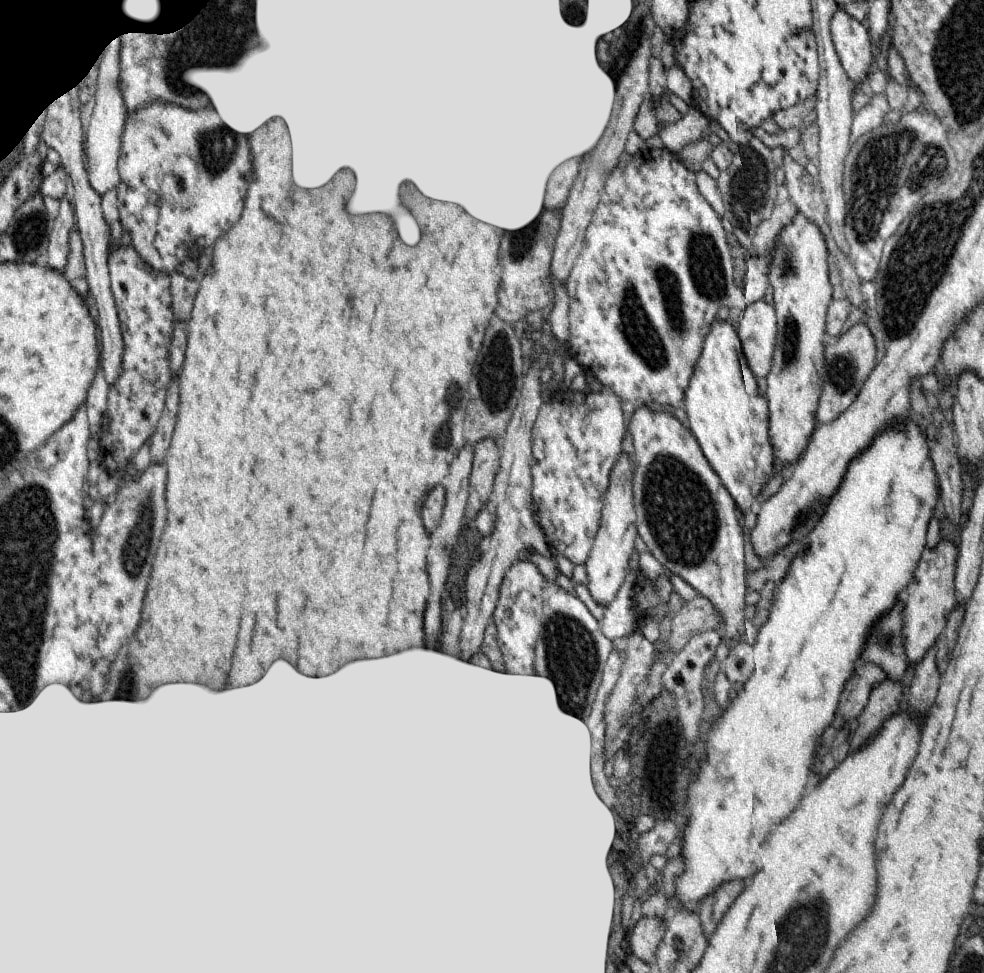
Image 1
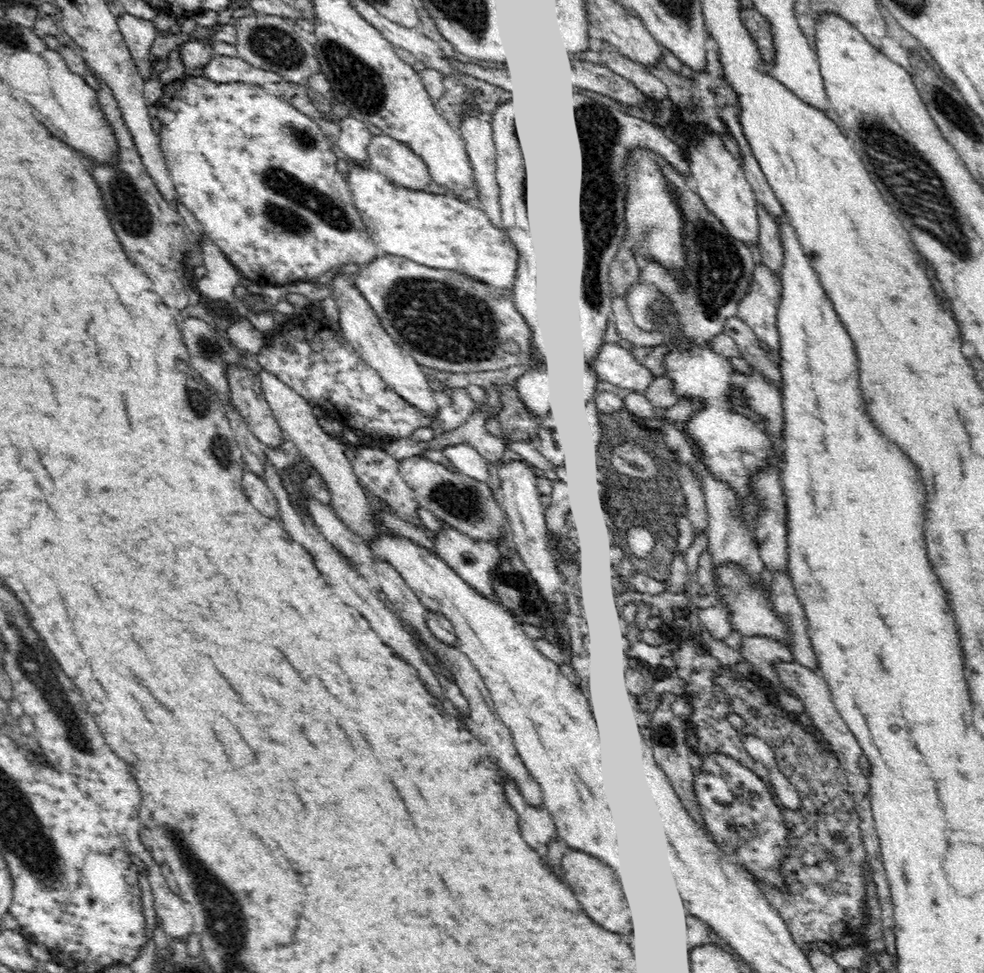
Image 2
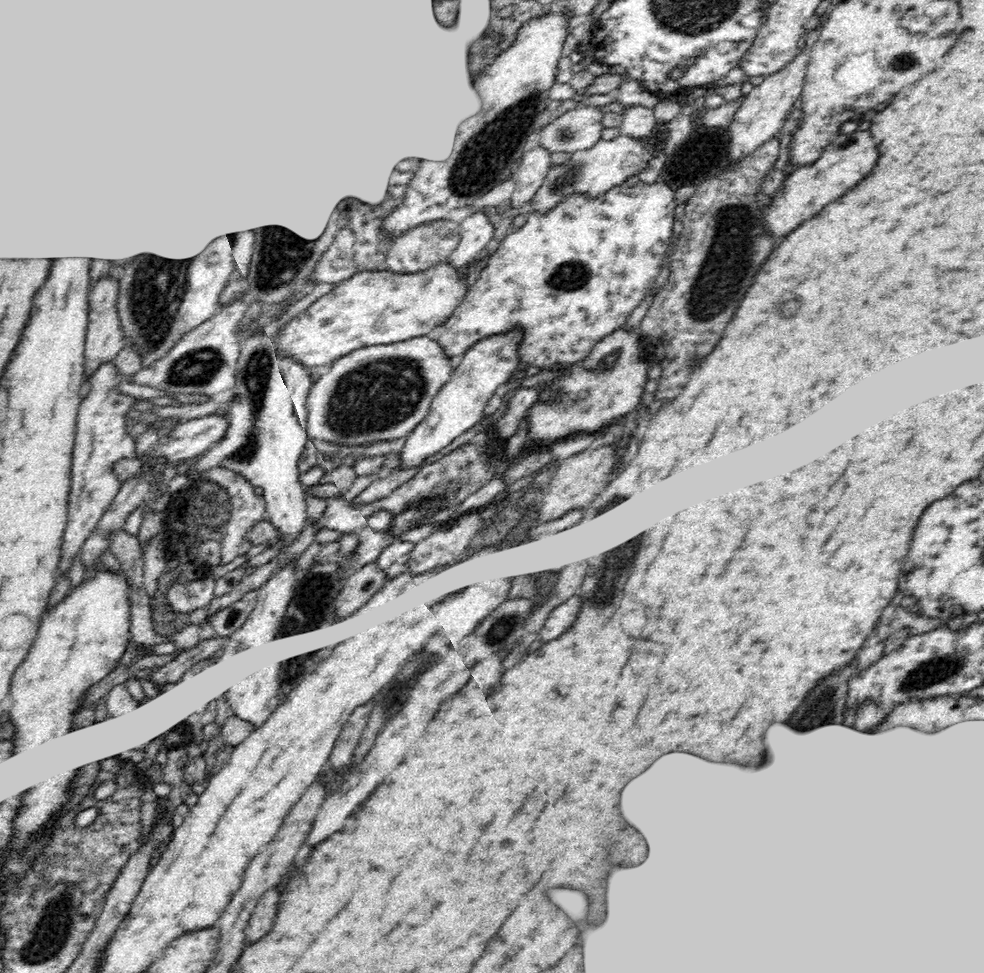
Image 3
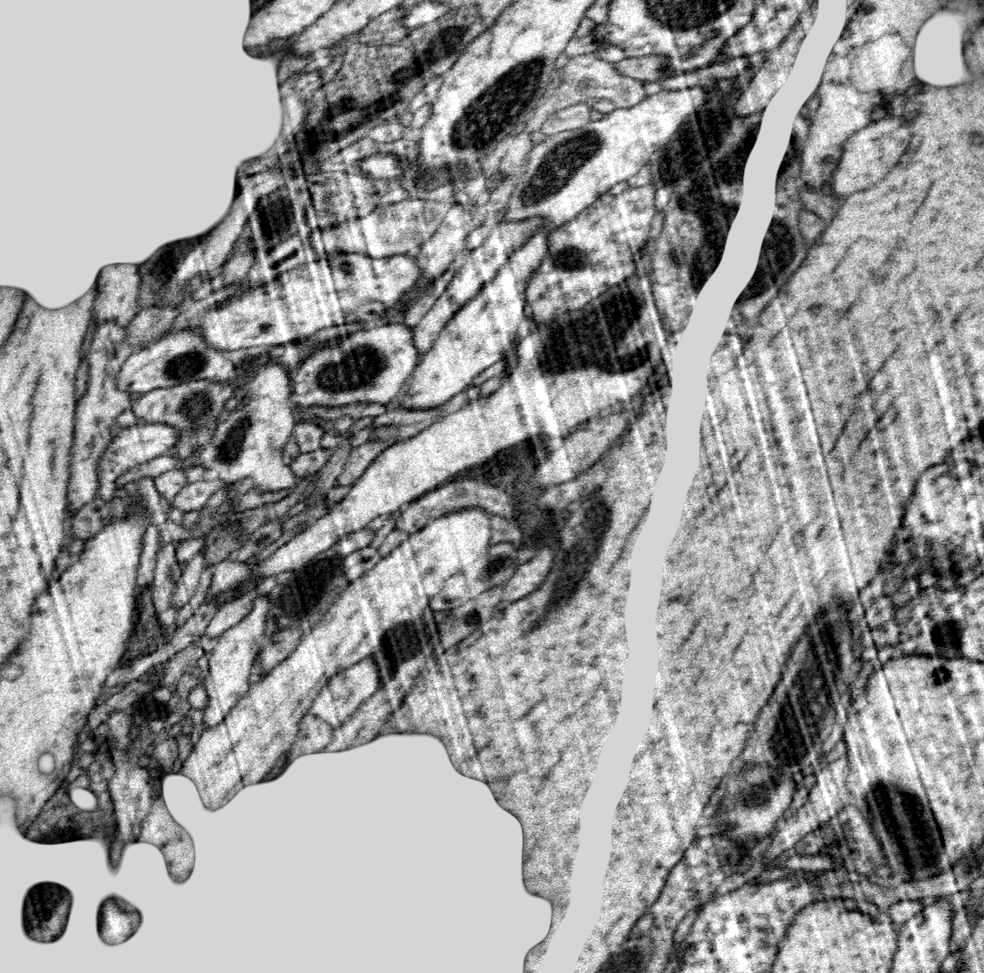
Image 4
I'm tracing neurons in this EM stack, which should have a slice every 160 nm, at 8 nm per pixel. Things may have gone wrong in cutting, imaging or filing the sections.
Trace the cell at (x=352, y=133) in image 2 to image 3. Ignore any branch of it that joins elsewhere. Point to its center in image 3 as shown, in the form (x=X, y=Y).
(x=475, y=233)

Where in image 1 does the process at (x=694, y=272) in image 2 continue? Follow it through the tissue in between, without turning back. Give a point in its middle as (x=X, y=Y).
(x=885, y=640)

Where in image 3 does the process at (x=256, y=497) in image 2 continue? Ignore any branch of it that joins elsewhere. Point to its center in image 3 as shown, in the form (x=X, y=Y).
(x=561, y=617)

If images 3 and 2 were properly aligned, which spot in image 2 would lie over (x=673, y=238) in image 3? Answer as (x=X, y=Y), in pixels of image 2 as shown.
(x=182, y=155)

